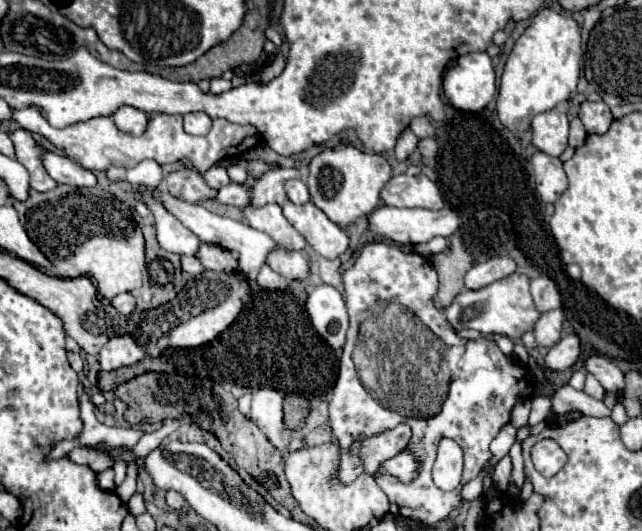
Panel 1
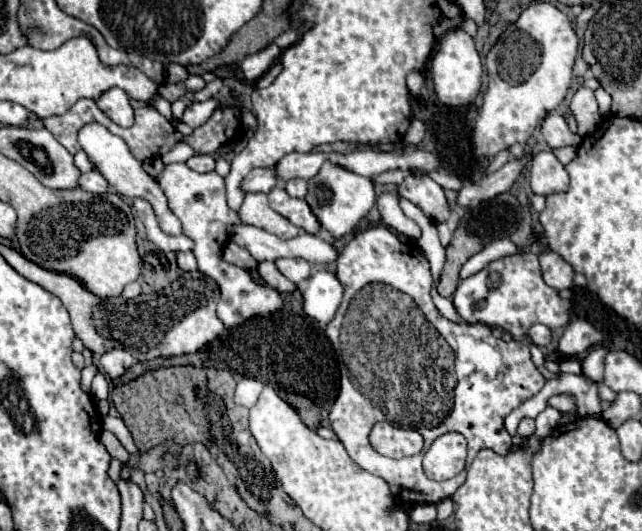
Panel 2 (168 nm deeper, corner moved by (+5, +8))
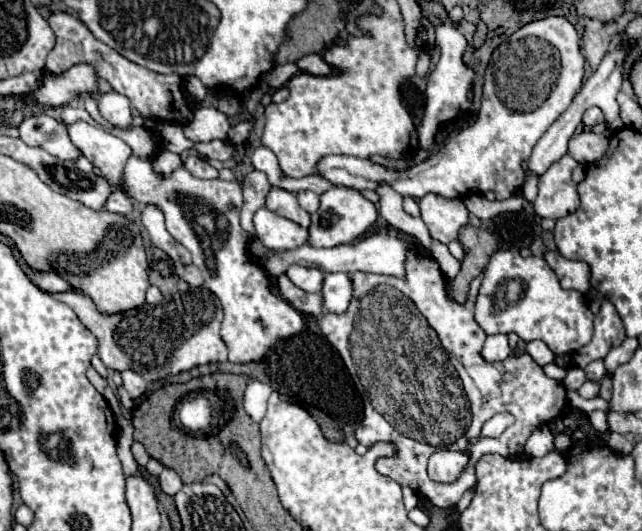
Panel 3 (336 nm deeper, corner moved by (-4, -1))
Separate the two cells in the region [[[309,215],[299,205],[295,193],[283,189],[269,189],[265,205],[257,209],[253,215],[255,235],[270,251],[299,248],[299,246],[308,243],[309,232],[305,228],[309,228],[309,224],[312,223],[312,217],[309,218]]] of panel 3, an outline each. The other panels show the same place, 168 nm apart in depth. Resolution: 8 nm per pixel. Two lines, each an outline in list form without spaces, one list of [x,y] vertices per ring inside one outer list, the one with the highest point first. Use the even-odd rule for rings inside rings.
[[[269,189],[264,206],[271,212],[275,212],[275,214],[283,216],[303,228],[309,228],[309,224],[312,223],[312,217],[309,218],[310,214],[299,205],[297,195],[293,192],[283,189]]]
[[[263,205],[253,215],[256,237],[270,251],[291,250],[308,243],[309,232]]]

